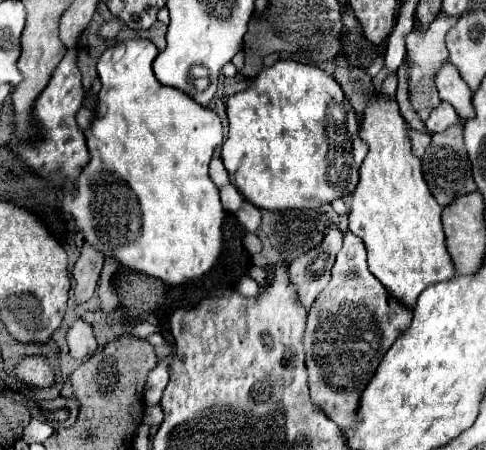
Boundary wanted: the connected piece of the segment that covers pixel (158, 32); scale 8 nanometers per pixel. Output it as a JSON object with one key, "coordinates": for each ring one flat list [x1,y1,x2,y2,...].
{"coordinates":[[156,22,152,28,148,28,148,40,154,42,160,50,166,48,166,26,162,22]]}

